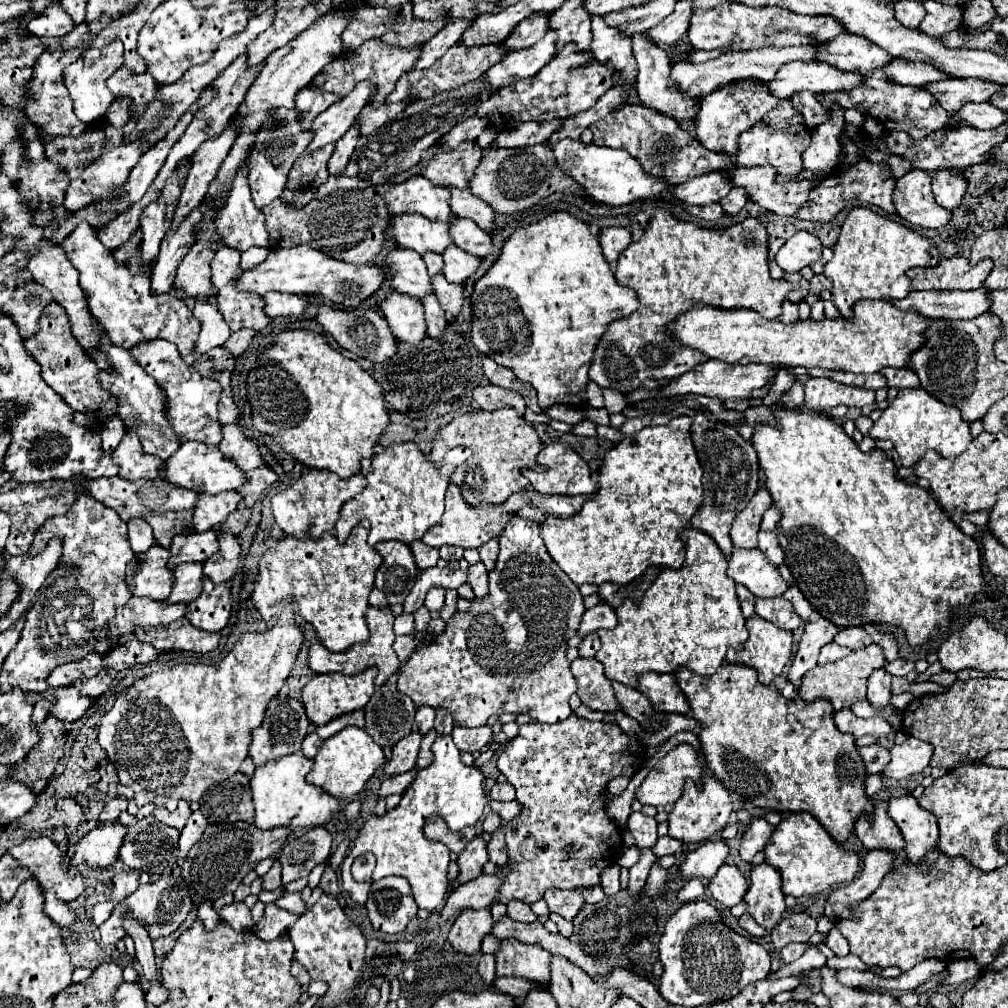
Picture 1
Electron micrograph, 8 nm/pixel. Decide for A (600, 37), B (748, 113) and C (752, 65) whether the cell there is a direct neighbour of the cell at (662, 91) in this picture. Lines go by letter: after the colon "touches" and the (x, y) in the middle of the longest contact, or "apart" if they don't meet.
A: touches (635, 59)
B: touches (697, 110)
C: touches (677, 86)

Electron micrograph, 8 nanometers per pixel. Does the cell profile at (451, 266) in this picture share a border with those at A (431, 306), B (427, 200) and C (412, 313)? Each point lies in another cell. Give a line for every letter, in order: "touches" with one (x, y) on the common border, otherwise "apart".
A: apart
B: apart
C: apart

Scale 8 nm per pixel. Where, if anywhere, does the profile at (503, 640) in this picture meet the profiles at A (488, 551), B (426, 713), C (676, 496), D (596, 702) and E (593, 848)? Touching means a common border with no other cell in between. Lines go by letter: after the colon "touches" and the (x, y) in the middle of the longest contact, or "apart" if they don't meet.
A: touches (497, 555)
B: touches (426, 704)
C: touches (554, 560)
D: touches (573, 677)
E: touches (555, 722)

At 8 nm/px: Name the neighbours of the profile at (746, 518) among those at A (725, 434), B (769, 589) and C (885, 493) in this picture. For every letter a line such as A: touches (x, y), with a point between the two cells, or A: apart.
A: touches (737, 514)
B: touches (745, 548)
C: touches (768, 492)

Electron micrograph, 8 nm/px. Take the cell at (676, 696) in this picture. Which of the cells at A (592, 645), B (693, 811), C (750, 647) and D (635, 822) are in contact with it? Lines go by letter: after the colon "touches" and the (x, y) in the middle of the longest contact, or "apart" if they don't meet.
A: apart
B: apart
C: apart
D: apart

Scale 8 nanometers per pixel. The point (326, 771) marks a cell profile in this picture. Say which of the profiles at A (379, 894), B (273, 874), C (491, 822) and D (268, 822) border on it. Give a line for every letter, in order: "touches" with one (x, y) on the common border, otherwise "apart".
A: apart
B: apart
C: apart
D: touches (319, 786)

